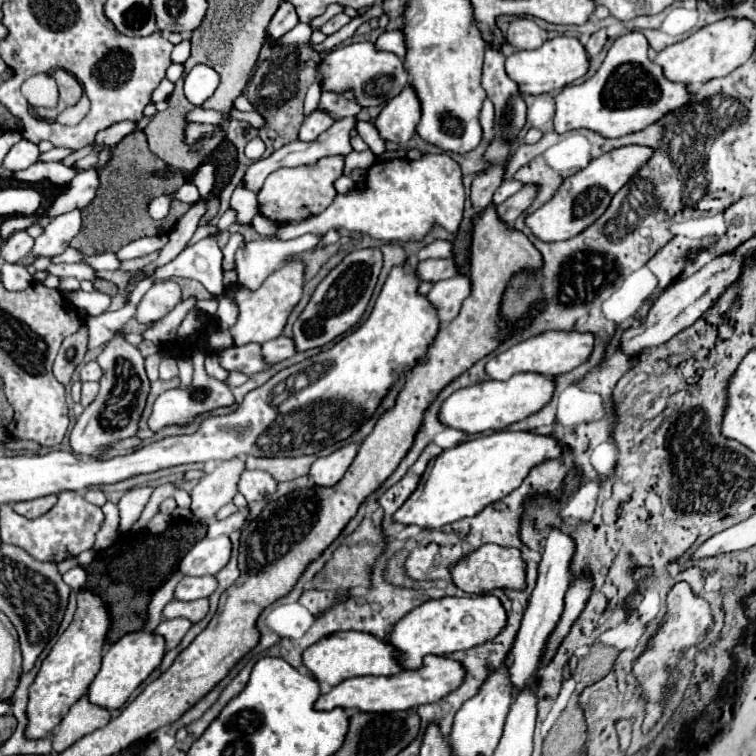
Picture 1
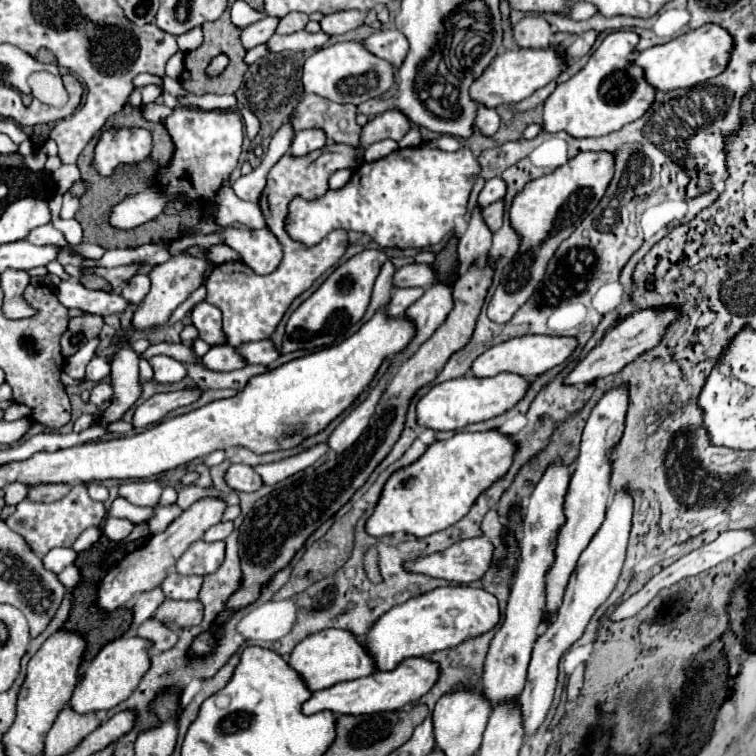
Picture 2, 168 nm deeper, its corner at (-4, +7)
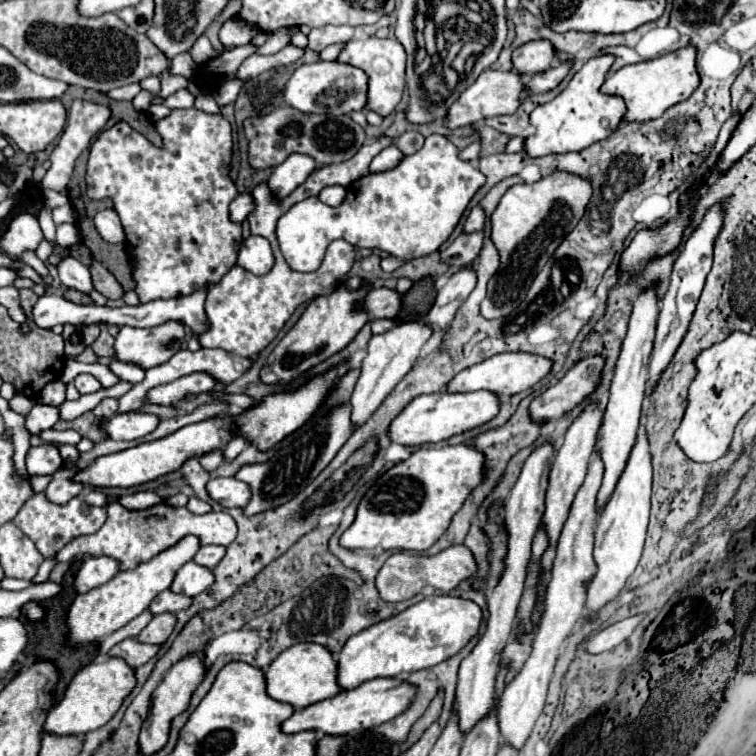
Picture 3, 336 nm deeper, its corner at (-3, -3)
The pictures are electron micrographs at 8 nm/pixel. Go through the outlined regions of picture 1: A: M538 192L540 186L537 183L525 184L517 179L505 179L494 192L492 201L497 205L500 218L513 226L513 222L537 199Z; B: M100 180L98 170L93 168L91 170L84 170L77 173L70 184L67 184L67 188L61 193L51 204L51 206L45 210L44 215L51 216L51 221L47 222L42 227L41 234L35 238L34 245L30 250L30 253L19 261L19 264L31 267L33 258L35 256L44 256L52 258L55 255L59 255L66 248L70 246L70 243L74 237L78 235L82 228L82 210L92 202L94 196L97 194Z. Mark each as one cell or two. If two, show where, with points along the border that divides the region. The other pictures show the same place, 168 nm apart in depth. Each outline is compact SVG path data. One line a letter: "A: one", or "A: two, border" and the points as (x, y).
A: two, border (524, 183), (514, 194), (497, 206)
B: two, border (81, 210), (74, 207), (52, 217)

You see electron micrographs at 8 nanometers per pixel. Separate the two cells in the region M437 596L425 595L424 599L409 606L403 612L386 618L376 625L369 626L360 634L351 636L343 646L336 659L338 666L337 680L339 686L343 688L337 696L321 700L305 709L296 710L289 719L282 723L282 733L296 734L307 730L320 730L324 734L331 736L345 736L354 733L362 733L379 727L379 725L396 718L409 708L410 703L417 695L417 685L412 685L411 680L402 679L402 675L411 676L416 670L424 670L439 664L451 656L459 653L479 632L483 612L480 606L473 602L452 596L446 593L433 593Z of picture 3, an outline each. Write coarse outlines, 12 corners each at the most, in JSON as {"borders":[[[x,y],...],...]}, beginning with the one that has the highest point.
{"borders":[[[446,593],[351,636],[343,690],[459,653],[483,612]],[[374,678],[282,723],[282,733],[370,731],[407,710],[417,685]]]}

